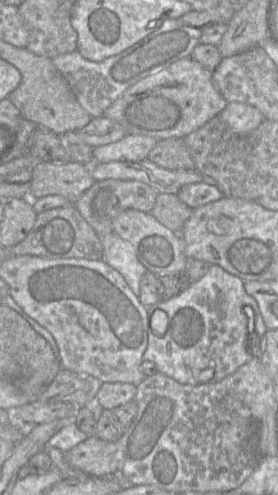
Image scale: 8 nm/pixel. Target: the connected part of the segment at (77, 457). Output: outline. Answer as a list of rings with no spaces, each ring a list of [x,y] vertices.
[[[89,435],[67,452],[70,464],[93,477],[118,472],[118,441],[111,442]]]

